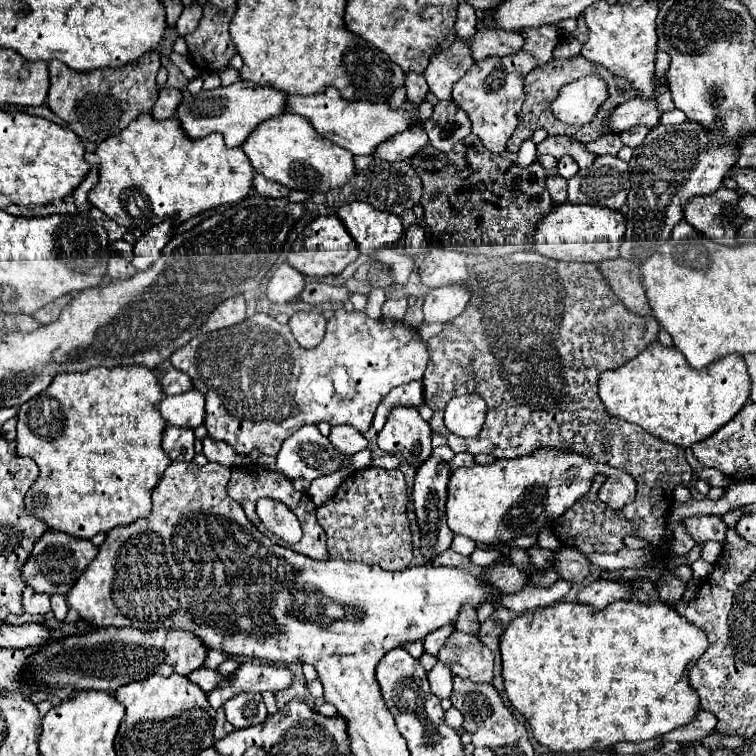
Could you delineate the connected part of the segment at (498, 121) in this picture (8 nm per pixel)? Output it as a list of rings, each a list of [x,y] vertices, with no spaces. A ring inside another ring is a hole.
[[[539,26],[531,30],[523,30],[523,36],[527,36],[525,48],[519,52],[505,56],[505,58],[489,58],[479,60],[471,66],[471,70],[453,86],[453,100],[459,108],[467,112],[467,116],[473,122],[473,134],[477,134],[483,142],[483,146],[493,152],[501,154],[505,150],[507,140],[511,138],[513,130],[517,128],[517,116],[521,112],[521,104],[525,100],[523,94],[523,78],[539,64],[543,66],[549,62],[551,50],[561,42],[557,26]],[[533,50],[539,50],[539,60],[533,56]]]

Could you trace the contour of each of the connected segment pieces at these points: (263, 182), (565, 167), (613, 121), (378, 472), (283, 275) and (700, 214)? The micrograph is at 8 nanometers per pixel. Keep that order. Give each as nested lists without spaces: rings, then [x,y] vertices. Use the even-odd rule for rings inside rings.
[[[255,174],[253,184],[255,184],[255,190],[261,196],[269,196],[269,198],[285,198],[291,192],[287,186],[279,184],[279,182],[273,182],[273,180],[267,180],[263,174]]]
[[[563,156],[563,158],[559,160],[559,164],[557,164],[557,172],[559,172],[563,178],[567,178],[567,180],[569,180],[571,176],[575,176],[577,170],[579,170],[577,162],[575,162],[573,158],[569,158],[569,156]]]
[[[627,100],[623,104],[619,104],[617,108],[611,110],[611,114],[607,116],[603,130],[607,130],[609,134],[621,134],[637,124],[645,124],[649,128],[653,128],[659,122],[661,114],[657,110],[657,102],[643,102],[643,100]]]
[[[369,466],[347,476],[337,494],[317,508],[317,520],[327,534],[329,558],[377,564],[391,572],[405,570],[413,558],[407,502],[409,494],[401,470]]]
[[[279,264],[267,282],[265,294],[271,302],[285,304],[295,300],[301,294],[303,286],[305,286],[305,276],[301,272],[297,272],[289,264]]]
[[[719,188],[709,196],[693,196],[683,206],[685,220],[703,232],[707,238],[721,244],[735,244],[737,228],[743,224],[745,216],[737,206],[737,192],[729,188]],[[731,208],[731,222],[729,222]]]

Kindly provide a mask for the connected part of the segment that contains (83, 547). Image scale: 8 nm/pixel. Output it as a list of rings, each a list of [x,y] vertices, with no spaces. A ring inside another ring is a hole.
[[[47,530],[35,542],[31,556],[23,564],[21,578],[29,588],[33,588],[39,594],[63,594],[65,596],[95,556],[97,556],[97,546],[93,546],[91,540],[77,538],[77,536],[59,532],[59,530]]]

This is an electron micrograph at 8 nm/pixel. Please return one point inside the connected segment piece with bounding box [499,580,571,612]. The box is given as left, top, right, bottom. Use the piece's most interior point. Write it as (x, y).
(529, 598)

